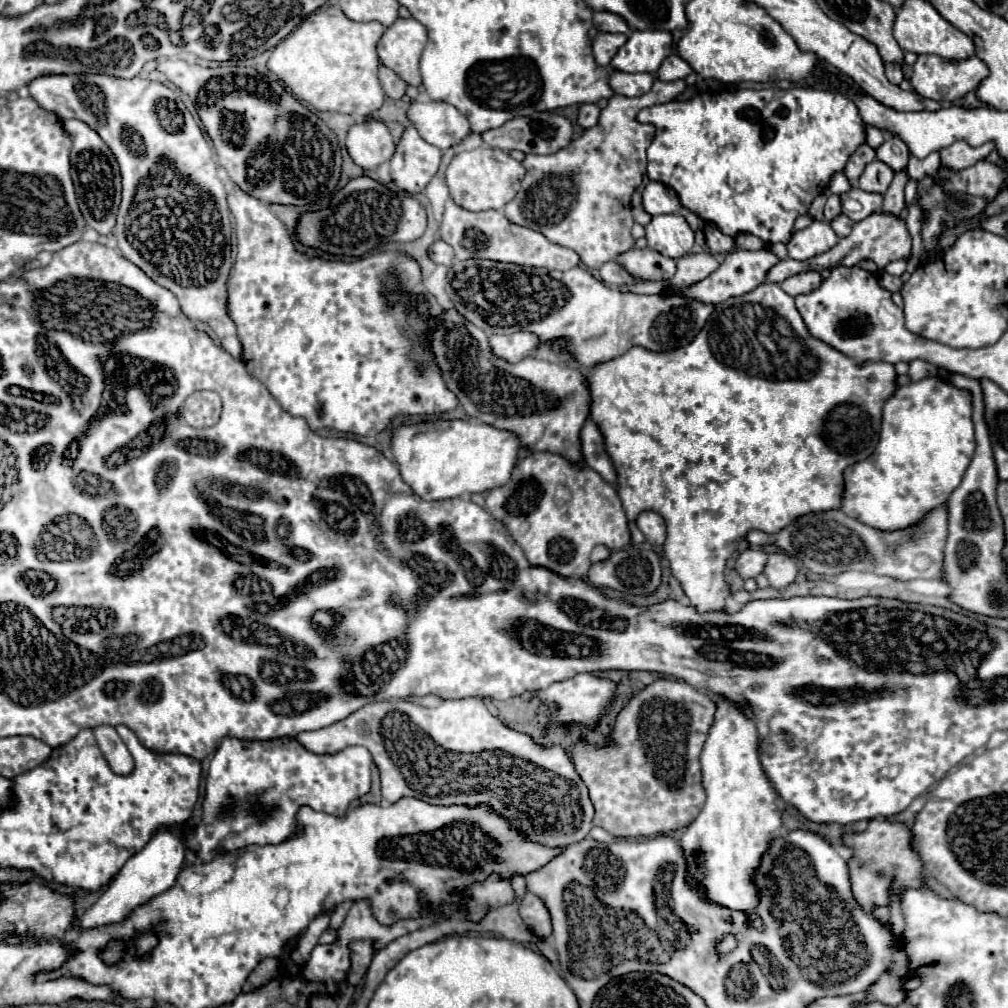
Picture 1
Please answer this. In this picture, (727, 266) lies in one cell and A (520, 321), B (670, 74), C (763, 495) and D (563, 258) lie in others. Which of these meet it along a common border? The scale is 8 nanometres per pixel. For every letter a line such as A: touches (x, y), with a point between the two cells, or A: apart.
A: touches (687, 298)
B: apart
C: touches (747, 292)
D: apart

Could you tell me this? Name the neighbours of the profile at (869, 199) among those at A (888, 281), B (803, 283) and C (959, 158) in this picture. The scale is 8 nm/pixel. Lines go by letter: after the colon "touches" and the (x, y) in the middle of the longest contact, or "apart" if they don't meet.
A: apart
B: apart
C: apart

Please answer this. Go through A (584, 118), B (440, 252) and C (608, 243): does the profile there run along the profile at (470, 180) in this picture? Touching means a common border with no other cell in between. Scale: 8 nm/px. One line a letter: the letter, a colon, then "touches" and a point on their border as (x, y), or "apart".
A: apart
B: apart
C: touches (519, 187)

